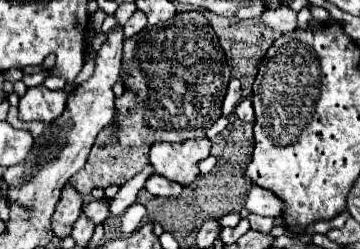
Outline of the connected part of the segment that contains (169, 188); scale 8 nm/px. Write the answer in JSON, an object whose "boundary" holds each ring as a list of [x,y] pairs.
{"boundary":[[[152,175],[148,181],[146,181],[146,191],[152,193],[152,195],[158,195],[158,197],[178,197],[182,193],[182,185],[174,183],[174,181],[168,181],[160,175]]]}

